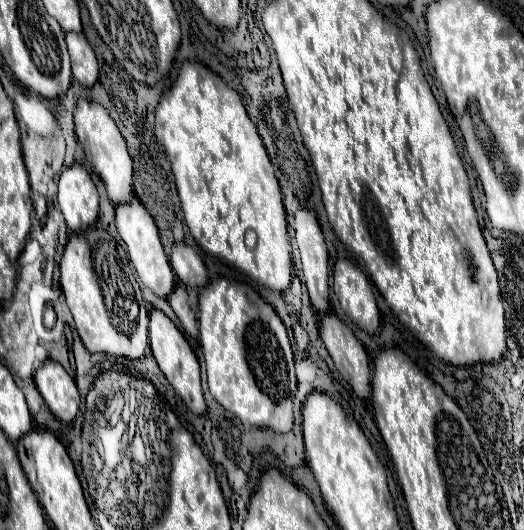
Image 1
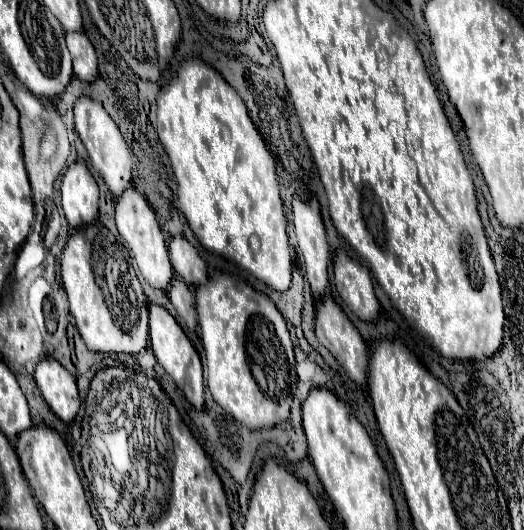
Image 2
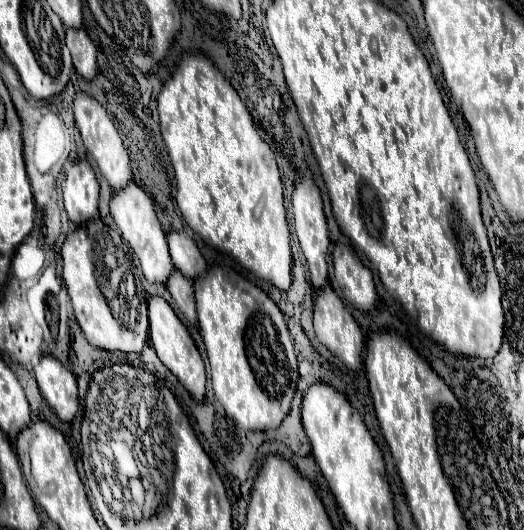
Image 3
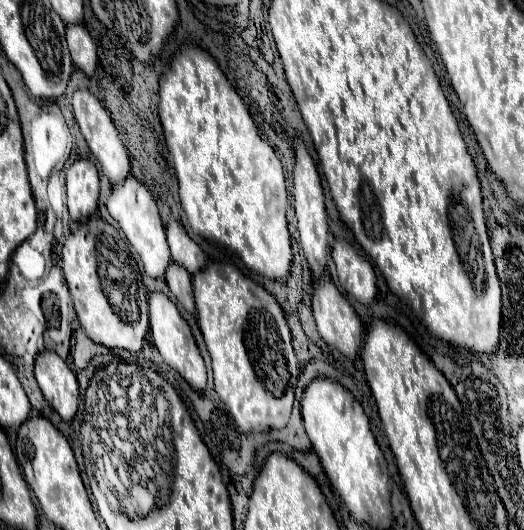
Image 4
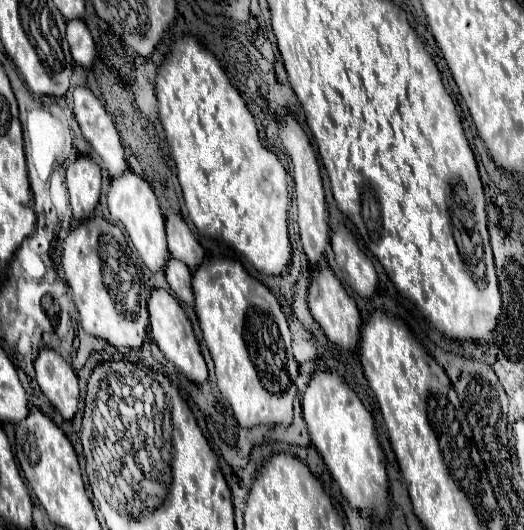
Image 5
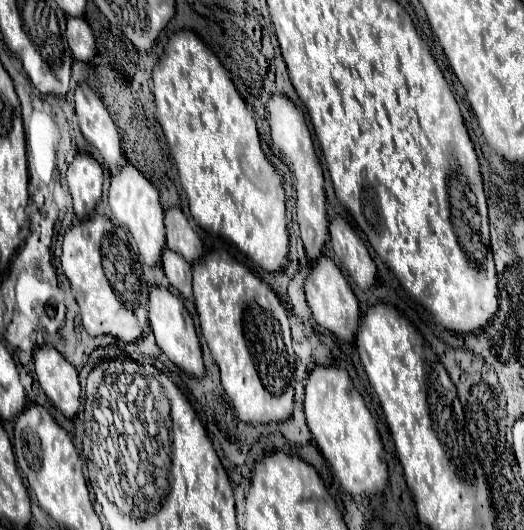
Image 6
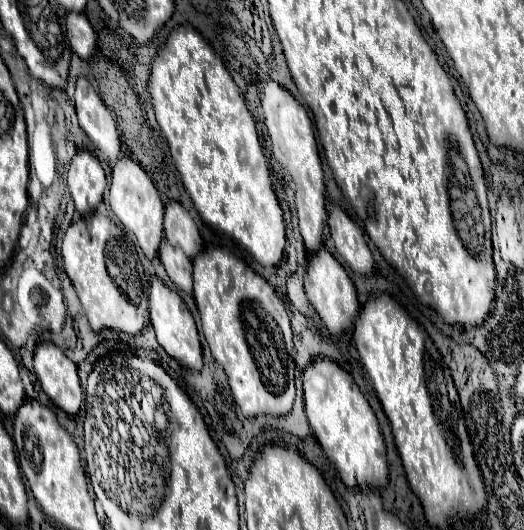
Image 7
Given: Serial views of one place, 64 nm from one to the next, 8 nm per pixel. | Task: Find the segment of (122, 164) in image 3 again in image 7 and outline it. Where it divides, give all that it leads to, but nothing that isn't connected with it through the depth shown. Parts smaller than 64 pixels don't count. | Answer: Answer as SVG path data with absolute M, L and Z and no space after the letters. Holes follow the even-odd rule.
M78 78L74 100L80 128L110 162L118 160L122 156L122 150L116 122L108 106L102 102L86 78Z

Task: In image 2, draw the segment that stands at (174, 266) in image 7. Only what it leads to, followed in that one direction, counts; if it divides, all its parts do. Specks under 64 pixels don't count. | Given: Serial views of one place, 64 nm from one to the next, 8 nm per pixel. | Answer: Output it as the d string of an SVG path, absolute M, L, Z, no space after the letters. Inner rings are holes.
M176 276L168 288L168 298L174 304L178 316L184 320L184 324L188 326L190 332L196 332L196 310L194 310L194 298L192 292L188 288L188 284Z

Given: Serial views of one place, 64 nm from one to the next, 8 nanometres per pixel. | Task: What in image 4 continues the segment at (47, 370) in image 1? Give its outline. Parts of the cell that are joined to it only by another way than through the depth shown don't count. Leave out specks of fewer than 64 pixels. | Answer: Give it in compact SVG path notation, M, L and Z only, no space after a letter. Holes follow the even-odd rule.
M50 350L40 352L34 364L34 376L44 398L60 414L64 422L70 422L78 410L78 382L66 362Z

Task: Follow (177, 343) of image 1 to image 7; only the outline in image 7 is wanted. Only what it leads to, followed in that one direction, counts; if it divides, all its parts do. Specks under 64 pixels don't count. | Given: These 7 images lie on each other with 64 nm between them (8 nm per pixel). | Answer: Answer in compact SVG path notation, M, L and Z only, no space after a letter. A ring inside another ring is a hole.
M156 276L150 282L150 322L152 322L154 330L156 330L158 344L166 350L168 356L178 360L184 368L202 370L202 348L200 348L194 318L188 312L188 308L184 306L182 298L174 290L164 286L164 282L160 278L156 278Z

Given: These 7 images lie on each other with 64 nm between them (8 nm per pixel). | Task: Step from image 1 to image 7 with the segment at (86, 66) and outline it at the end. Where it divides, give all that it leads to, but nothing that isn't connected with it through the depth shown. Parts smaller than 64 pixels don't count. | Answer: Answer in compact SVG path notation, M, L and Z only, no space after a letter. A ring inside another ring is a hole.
M70 12L66 16L66 34L72 46L72 52L78 54L82 60L88 60L96 46L96 34L84 14Z

